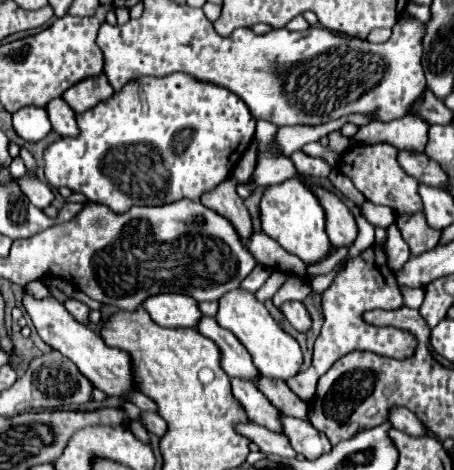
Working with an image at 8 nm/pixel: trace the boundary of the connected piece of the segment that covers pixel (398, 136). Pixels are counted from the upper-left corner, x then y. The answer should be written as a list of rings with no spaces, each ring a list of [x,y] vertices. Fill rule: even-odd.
[[[408,113],[406,117],[390,123],[372,121],[364,125],[352,139],[356,143],[368,143],[368,145],[382,141],[396,145],[400,151],[422,153],[428,141],[428,123],[420,115]]]

